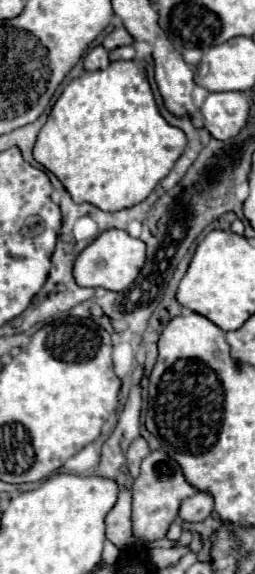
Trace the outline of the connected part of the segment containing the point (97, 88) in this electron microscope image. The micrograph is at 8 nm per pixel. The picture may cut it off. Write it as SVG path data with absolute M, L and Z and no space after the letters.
M114 61L108 69L86 71L66 85L48 113L32 153L42 167L60 179L74 203L92 203L102 211L122 211L144 201L152 193L158 181L170 173L184 147L186 135L180 129L170 127L156 109L144 67L136 61Z

